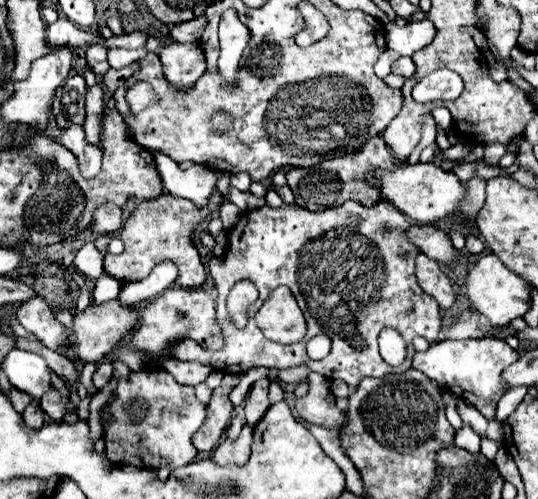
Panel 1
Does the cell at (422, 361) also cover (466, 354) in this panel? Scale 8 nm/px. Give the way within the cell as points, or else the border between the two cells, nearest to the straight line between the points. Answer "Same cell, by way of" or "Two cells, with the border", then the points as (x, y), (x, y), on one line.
Same cell, by way of (444, 360)

